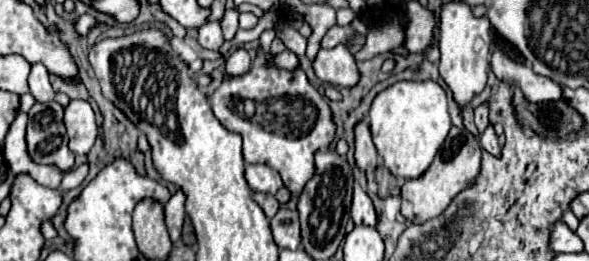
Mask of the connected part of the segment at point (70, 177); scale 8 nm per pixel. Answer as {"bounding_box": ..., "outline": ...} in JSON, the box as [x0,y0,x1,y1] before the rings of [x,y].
{"bounding_box":[59,162,89,190],"outline":[[[85,162],[85,164],[81,164],[77,170],[71,170],[71,172],[65,172],[63,174],[63,180],[61,180],[61,184],[59,184],[59,190],[71,190],[71,188],[77,188],[81,182],[83,182],[83,178],[89,174],[89,164]]]}

